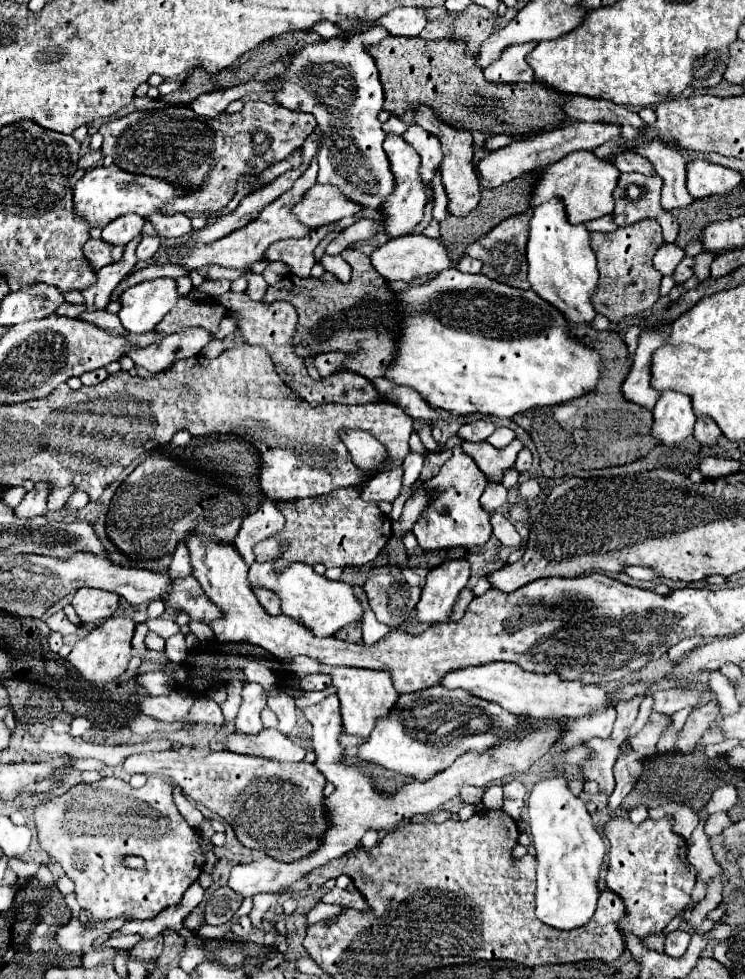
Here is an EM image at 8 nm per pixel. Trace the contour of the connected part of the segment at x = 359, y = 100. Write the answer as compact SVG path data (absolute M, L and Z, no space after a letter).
M372 25L366 33L346 41L328 39L318 45L308 45L294 55L290 69L280 75L282 89L274 91L276 101L282 107L312 113L318 127L324 127L318 151L318 183L336 187L346 199L366 209L380 209L396 187L390 161L380 143L384 131L378 113L384 105L384 91L376 63L372 55L366 53L370 45L388 35L388 29L382 25Z

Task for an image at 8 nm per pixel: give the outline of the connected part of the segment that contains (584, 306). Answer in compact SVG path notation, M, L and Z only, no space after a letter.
M554 197L532 209L528 233L528 281L530 287L548 303L566 313L570 323L590 323L596 315L590 295L598 285L596 255L590 247L590 231L584 225L572 225L564 201Z

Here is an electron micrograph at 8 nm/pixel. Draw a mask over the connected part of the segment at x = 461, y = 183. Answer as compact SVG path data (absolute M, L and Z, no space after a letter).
M418 105L414 111L414 121L422 129L426 129L428 133L436 135L442 143L444 159L440 165L440 171L442 171L442 183L448 193L448 211L454 215L470 213L480 201L480 185L478 185L478 177L474 175L474 167L472 167L472 149L470 149L472 147L472 133L448 125L446 121L440 119L440 115L436 115L436 111L430 105Z

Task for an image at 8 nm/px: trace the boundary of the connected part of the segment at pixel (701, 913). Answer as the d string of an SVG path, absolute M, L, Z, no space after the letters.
M714 877L714 879L708 883L708 893L706 893L706 897L694 907L694 911L692 911L692 915L690 915L692 927L698 927L698 925L706 919L706 915L720 905L720 901L722 901L722 883L720 883L720 877Z

